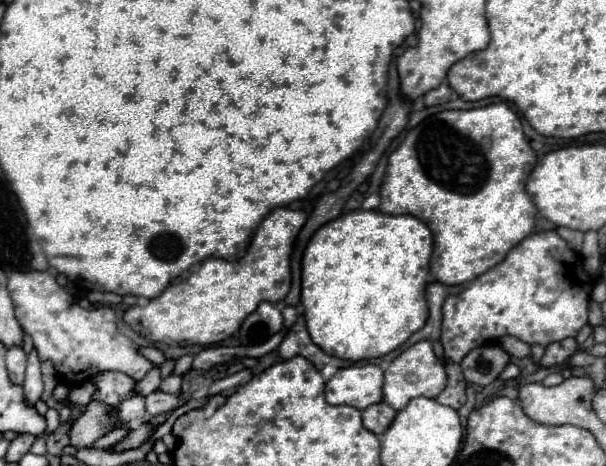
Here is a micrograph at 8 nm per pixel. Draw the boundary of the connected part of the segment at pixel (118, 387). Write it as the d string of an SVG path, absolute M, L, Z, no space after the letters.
M102 372L94 376L94 382L98 386L94 400L100 400L108 406L118 406L122 400L132 396L134 380L122 372Z

